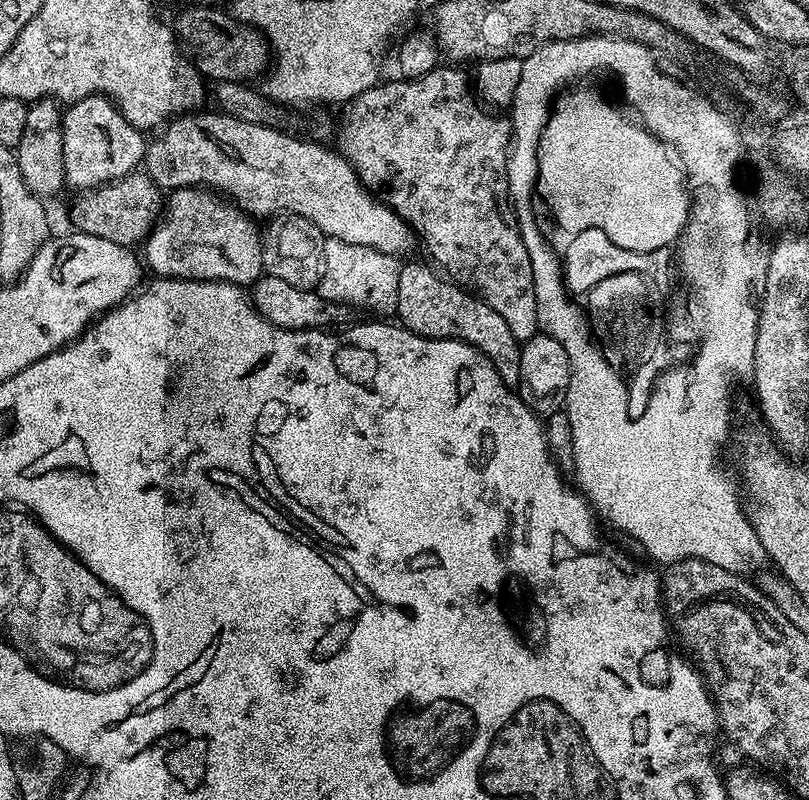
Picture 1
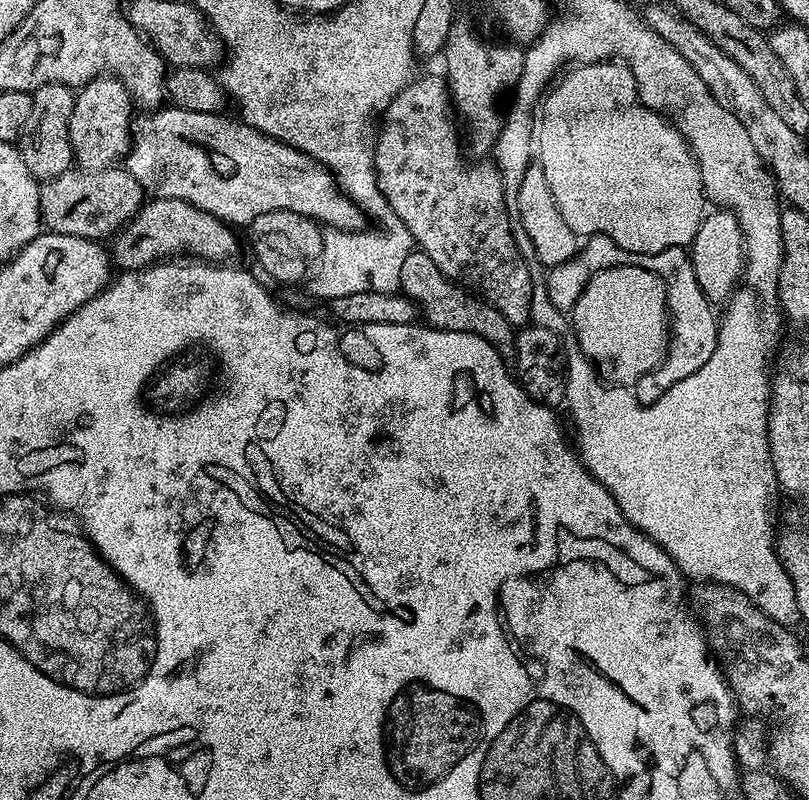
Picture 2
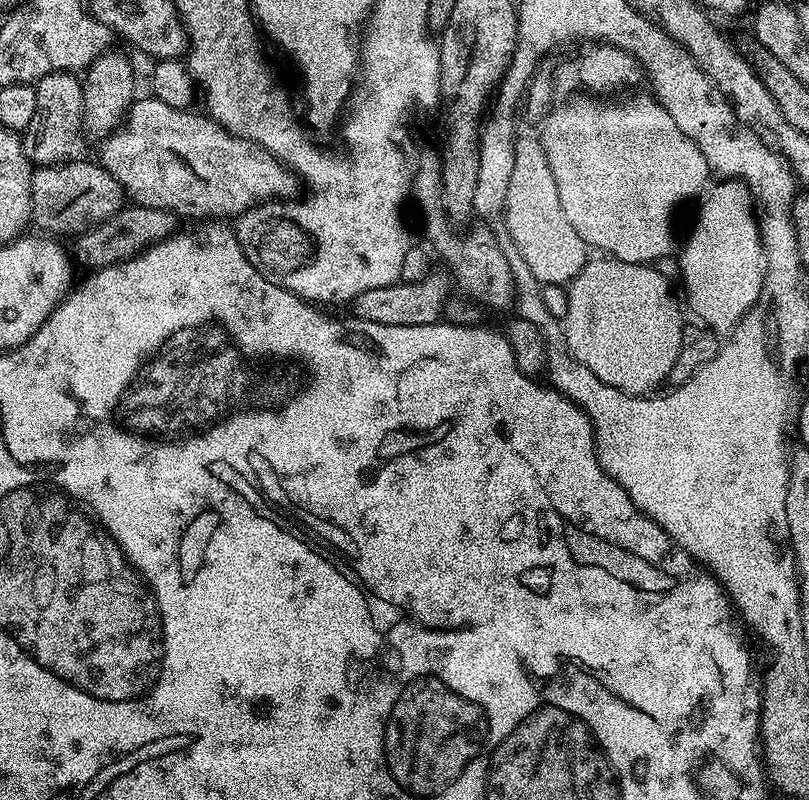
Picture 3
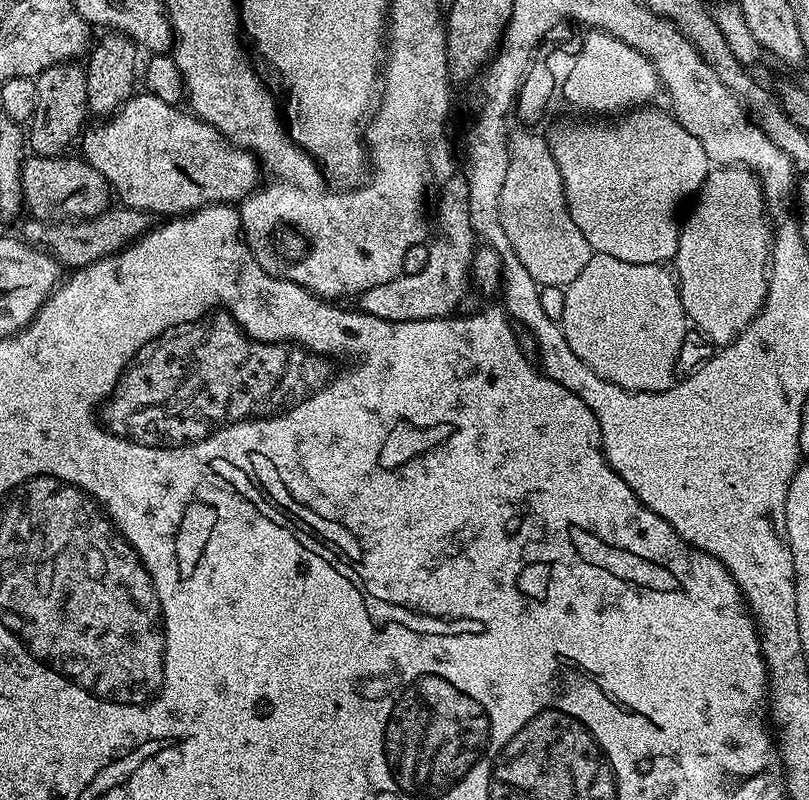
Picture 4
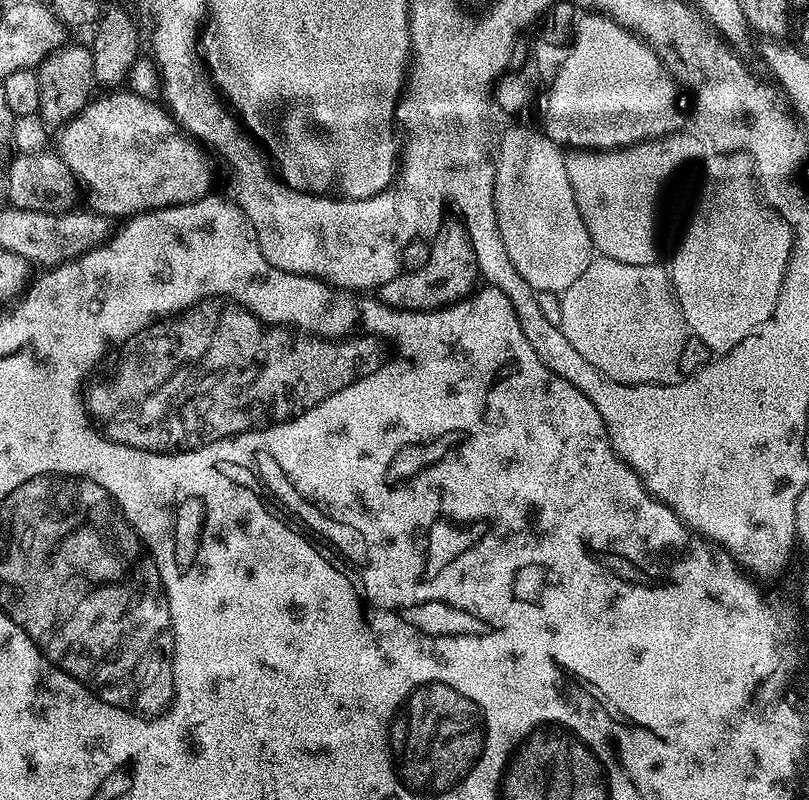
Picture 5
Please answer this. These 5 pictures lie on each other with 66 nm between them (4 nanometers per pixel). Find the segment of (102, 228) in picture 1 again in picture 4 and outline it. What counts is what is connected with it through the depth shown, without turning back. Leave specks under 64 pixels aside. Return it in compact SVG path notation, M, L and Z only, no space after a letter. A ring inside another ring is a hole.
M29 155L22 166L22 195L27 215L45 224L70 224L108 211L110 189L106 178L83 158Z

